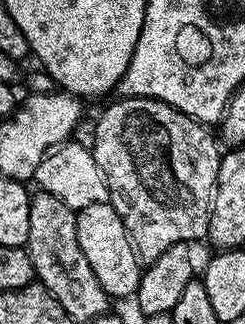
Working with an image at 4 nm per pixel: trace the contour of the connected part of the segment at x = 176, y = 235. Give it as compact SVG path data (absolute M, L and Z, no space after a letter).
M119 97L117 101L118 102L112 103L111 106L99 116L98 123L94 126L92 149L94 151L96 164L100 164L100 172L104 172L106 183L110 189L109 203L116 208L120 220L124 220L124 228L132 240L134 251L138 254L139 262L149 264L156 260L156 256L160 256L160 252L168 252L168 248L172 248L172 244L180 244L181 242L194 244L197 238L205 239L207 237L210 228L210 204L214 201L214 186L218 183L218 173L220 172L223 151L221 149L218 150L218 146L220 147L219 139L215 137L215 135L214 139L213 136L206 131L209 129L207 129L203 123L184 116L176 108L172 108L160 100Z

